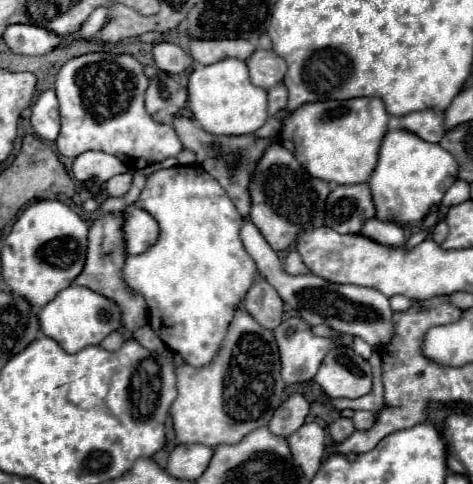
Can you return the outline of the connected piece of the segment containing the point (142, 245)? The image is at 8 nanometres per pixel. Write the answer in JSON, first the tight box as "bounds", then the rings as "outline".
{"bounds":[123,207,159,255],"outline":[[[137,207],[125,209],[123,229],[125,229],[125,243],[127,243],[129,255],[143,253],[151,245],[155,245],[157,237],[159,237],[157,221],[147,211],[137,209]]]}

